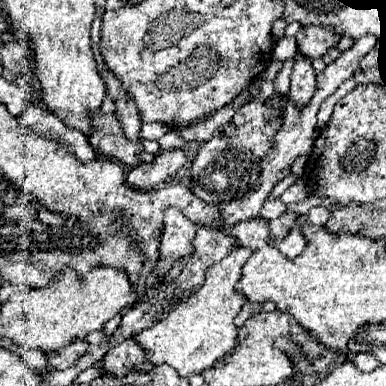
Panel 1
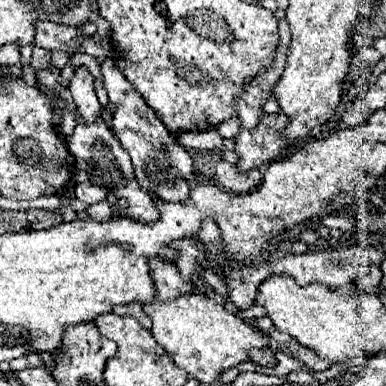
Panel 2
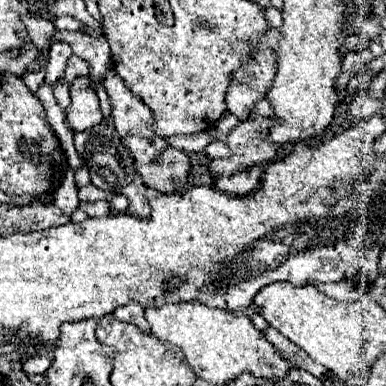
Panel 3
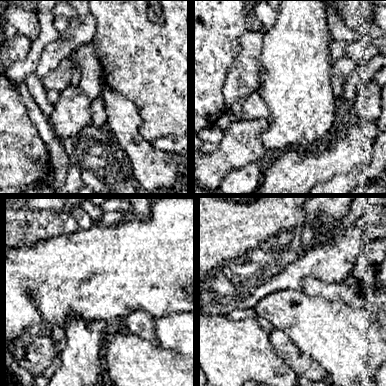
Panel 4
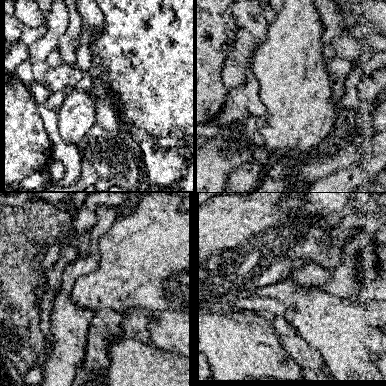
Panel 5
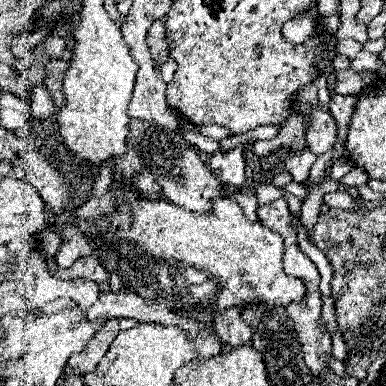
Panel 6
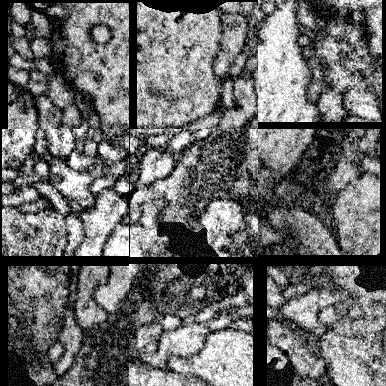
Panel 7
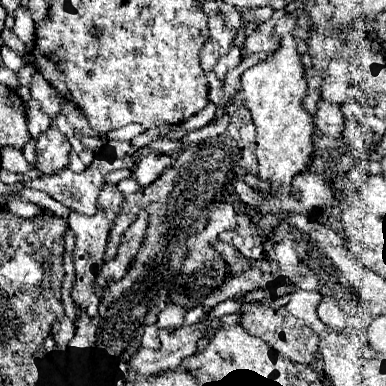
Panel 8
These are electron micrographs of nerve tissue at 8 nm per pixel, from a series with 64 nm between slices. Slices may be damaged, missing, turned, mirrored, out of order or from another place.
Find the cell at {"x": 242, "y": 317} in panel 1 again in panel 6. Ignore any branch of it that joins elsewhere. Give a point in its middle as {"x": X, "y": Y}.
{"x": 232, "y": 330}

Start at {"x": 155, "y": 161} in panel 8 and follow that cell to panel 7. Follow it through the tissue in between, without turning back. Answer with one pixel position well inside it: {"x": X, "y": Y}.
{"x": 156, "y": 165}

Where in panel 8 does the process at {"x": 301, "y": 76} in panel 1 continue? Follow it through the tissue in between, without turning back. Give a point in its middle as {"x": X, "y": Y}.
{"x": 53, "y": 149}

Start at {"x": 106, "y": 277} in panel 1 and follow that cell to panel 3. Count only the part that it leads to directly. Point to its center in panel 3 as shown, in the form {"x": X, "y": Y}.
{"x": 347, "y": 338}

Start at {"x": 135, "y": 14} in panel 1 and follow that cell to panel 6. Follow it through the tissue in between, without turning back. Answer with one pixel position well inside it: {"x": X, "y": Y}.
{"x": 234, "y": 70}

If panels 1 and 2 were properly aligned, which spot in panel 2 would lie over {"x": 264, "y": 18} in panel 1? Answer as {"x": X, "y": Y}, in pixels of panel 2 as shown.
{"x": 121, "y": 18}

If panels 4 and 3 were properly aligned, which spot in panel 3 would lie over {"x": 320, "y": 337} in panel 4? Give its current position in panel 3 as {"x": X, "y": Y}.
{"x": 314, "y": 333}

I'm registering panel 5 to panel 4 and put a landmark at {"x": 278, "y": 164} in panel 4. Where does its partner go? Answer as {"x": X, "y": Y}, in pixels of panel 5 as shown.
{"x": 281, "y": 161}

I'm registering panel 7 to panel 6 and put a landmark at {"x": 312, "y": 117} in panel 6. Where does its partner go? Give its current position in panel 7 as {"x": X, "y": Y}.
{"x": 81, "y": 120}

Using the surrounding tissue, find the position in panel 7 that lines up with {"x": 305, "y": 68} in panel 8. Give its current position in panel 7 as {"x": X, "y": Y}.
{"x": 301, "y": 61}

